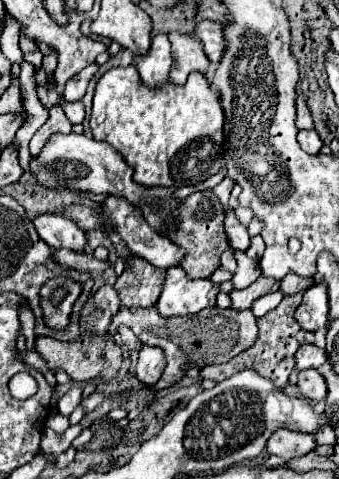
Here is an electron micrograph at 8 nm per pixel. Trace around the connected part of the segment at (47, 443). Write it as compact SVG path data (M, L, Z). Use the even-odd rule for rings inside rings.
M82 424L70 426L62 436L58 436L58 434L54 434L50 428L46 428L46 430L42 432L42 450L44 450L46 454L58 456L60 452L64 452L64 450L70 448L70 442L72 442L80 432L82 432Z

